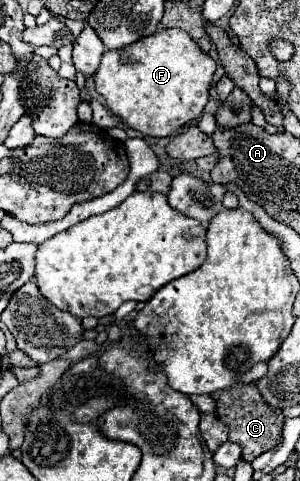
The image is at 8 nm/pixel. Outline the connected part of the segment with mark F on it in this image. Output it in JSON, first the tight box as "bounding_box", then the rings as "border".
{"bounding_box":[94,28,216,136],"border":[[[164,28],[152,36],[146,36],[132,46],[122,50],[106,50],[100,62],[98,72],[94,74],[96,90],[106,98],[106,104],[112,114],[116,114],[130,128],[146,134],[146,136],[170,136],[172,132],[184,128],[188,122],[198,118],[208,102],[208,90],[212,84],[212,76],[216,70],[216,62],[200,50],[200,46],[184,34],[180,28]]]}

